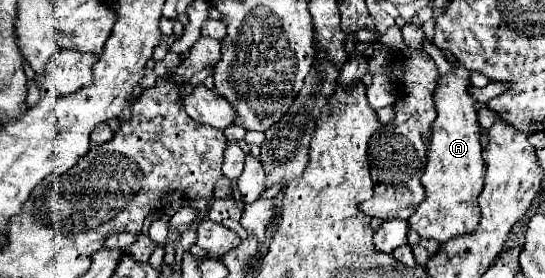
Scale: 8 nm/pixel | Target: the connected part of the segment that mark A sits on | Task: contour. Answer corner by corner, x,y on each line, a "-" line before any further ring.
453,65
453,71
437,77
437,87
433,93
435,99
435,109
437,109
437,119
431,123
431,135
425,141
427,143
427,167
421,177
421,183
425,187
425,199
417,207
417,211
409,217
411,229
415,229
423,239
435,239
437,243
445,243
457,235
465,235
469,231
477,229
479,223
479,203
477,195
481,193
483,179
485,179
485,163
481,157
481,127
477,123
477,111
475,111
475,101
469,93
471,87
471,71
465,69
463,65

